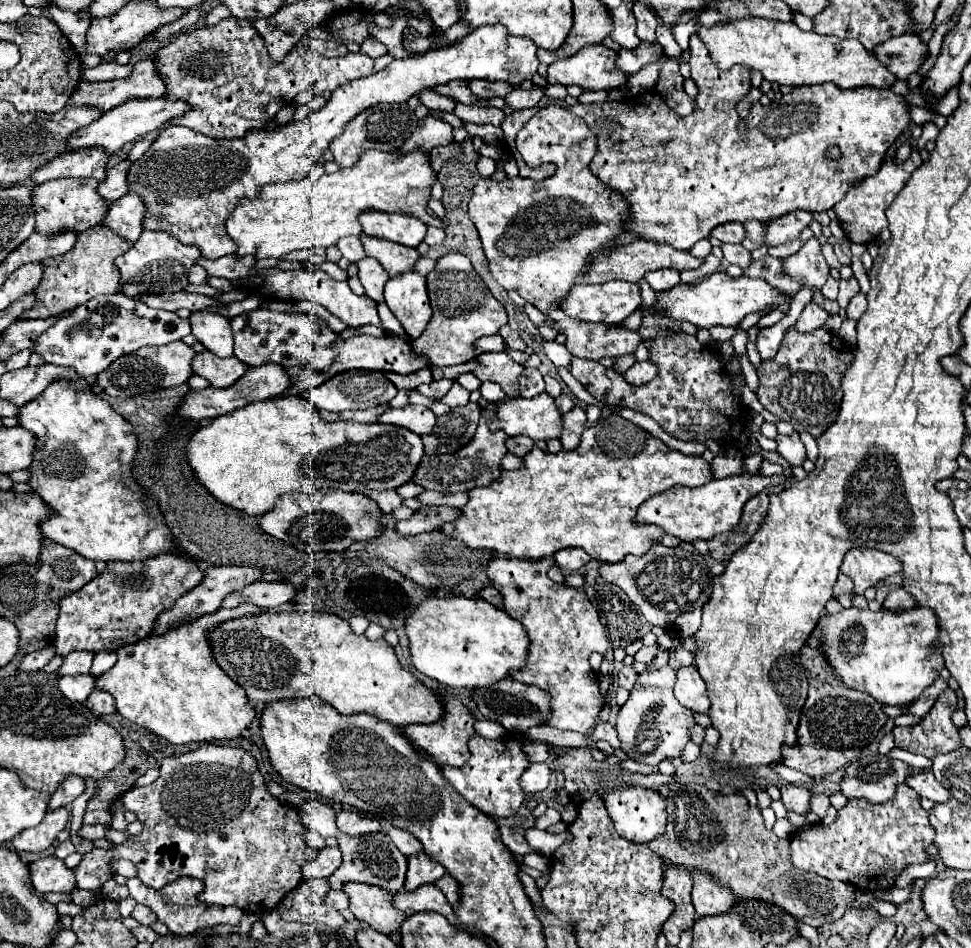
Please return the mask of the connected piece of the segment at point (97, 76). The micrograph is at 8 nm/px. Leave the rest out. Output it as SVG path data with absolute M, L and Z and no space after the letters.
M104 62L102 66L82 70L82 80L86 80L86 82L116 80L116 78L130 76L130 72L132 72L132 66L130 66L130 64L126 64L126 66L118 66L118 64L114 64L114 62Z

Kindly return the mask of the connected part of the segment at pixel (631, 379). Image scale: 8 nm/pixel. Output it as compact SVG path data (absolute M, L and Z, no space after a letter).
M646 360L646 362L636 362L632 368L628 368L624 372L624 378L628 384L642 386L642 384L648 384L656 374L658 374L658 366L654 366L654 362L650 362L650 360Z

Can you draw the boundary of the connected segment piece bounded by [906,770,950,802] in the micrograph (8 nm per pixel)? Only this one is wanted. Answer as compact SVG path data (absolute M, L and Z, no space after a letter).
M930 770L918 772L918 774L910 774L910 780L906 780L906 784L918 792L918 796L928 798L932 802L946 802L950 800L950 792L946 788L942 788L936 780L934 774Z

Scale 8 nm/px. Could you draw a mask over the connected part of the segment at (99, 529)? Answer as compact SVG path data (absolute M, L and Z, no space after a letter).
M56 380L46 388L46 392L42 392L42 396L36 396L30 400L30 404L18 408L18 422L38 440L38 448L34 450L34 464L28 468L28 484L32 492L38 494L52 510L52 514L40 522L40 530L46 538L76 550L94 562L146 560L150 556L176 550L158 504L154 504L142 490L128 488L120 482L122 474L116 462L132 462L138 438L132 426L120 414L116 414L106 400L102 400L90 388L86 388L86 392L74 392L66 380Z

